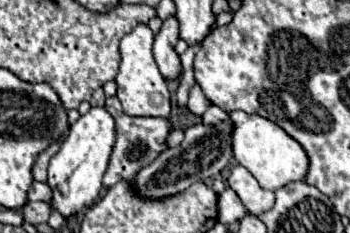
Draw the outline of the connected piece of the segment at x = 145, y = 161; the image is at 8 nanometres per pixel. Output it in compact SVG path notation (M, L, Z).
M108 97L104 107L114 117L114 123L116 123L116 141L114 141L110 163L102 181L104 187L112 187L122 179L132 179L134 175L138 175L142 167L148 167L162 151L168 149L166 141L172 129L172 121L164 117L130 117L122 111L118 97Z

